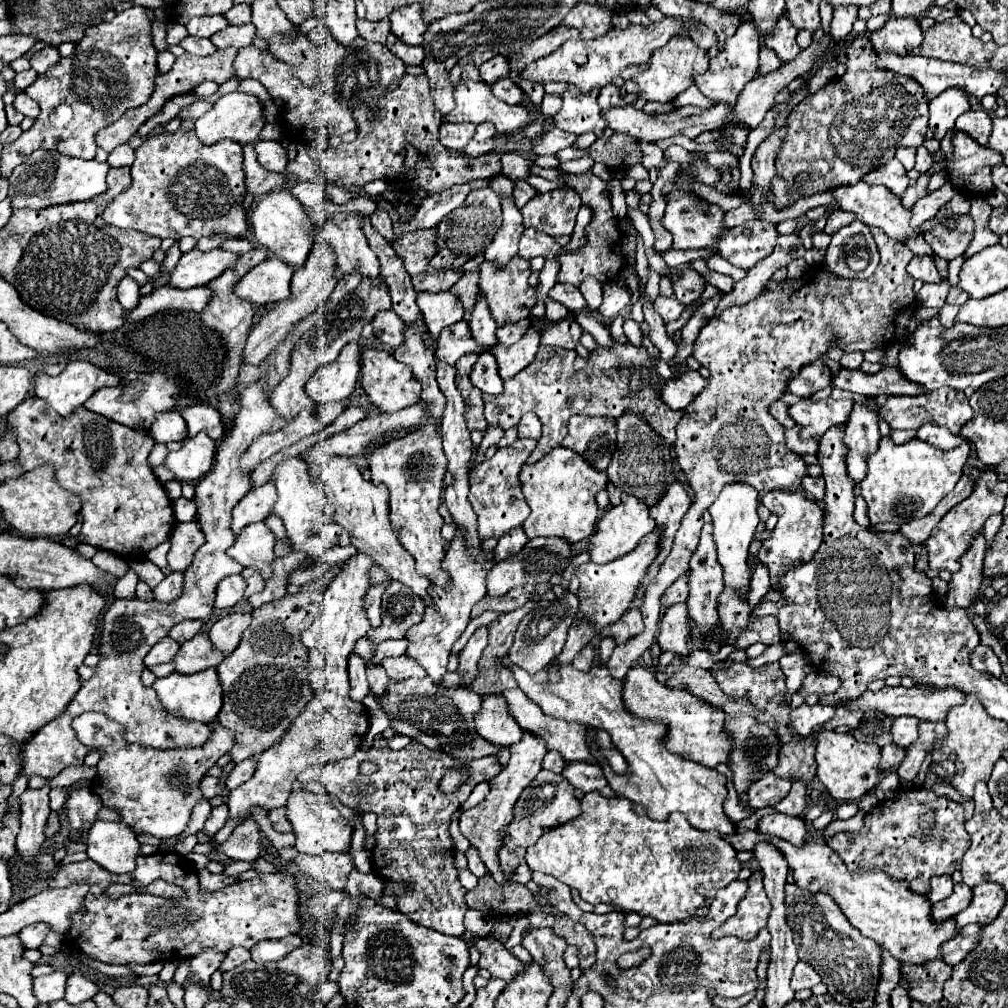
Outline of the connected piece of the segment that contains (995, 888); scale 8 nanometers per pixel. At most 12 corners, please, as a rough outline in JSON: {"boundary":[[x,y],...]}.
{"boundary":[[999,883],[973,887],[969,907],[955,915],[959,927],[987,925],[999,915],[1007,893]]}

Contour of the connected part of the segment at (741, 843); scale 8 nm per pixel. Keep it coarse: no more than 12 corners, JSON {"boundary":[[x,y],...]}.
{"boundary":[[743,829],[725,837],[735,849],[753,851],[767,835]]}

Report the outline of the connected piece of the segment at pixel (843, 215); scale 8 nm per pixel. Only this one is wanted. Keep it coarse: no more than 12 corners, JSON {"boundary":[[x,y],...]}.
{"boundary":[[833,209],[827,217],[825,233],[833,235],[847,223],[855,221],[855,215]]}

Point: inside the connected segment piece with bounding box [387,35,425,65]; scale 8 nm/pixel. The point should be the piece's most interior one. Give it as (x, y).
(409, 55)

